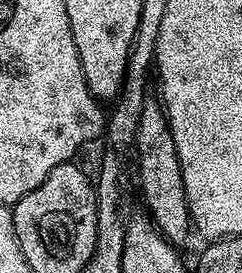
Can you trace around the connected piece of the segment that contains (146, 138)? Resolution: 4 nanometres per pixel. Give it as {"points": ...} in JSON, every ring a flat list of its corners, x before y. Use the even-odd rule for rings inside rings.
{"points":[[148,98,142,106,133,148,137,152,137,182,146,206,144,209,167,241,181,246,191,233,190,210,187,207,187,194,184,192,184,178,180,160,177,159,176,144,160,101]]}

